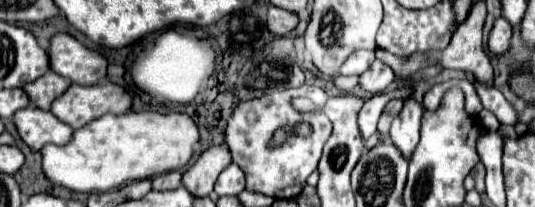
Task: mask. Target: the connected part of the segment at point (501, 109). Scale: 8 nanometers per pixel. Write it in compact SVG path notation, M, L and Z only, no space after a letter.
M478 81L474 82L474 86L477 87L483 107L494 113L501 125L517 125L519 123L519 113L513 109L513 105L495 86L487 87Z

